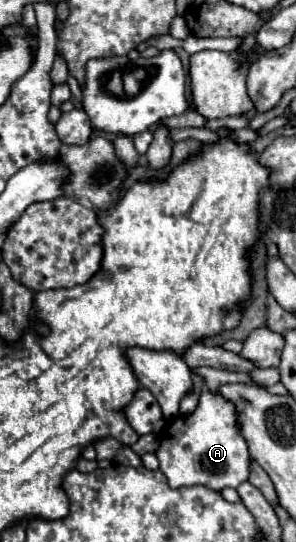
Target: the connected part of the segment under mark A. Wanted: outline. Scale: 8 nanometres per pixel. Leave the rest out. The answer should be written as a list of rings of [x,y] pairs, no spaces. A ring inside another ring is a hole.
[[[211,391],[201,393],[193,413],[177,417],[169,423],[165,433],[159,437],[159,449],[155,455],[159,459],[161,473],[167,477],[173,489],[203,485],[213,491],[221,491],[225,487],[237,487],[249,477],[251,455],[239,433],[237,409],[233,403]]]

